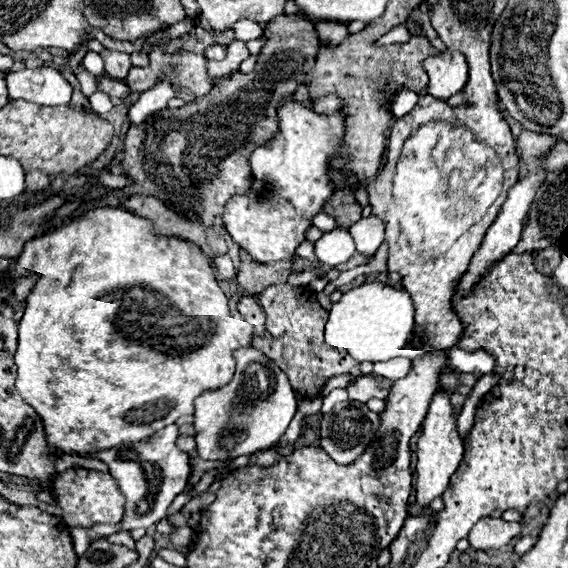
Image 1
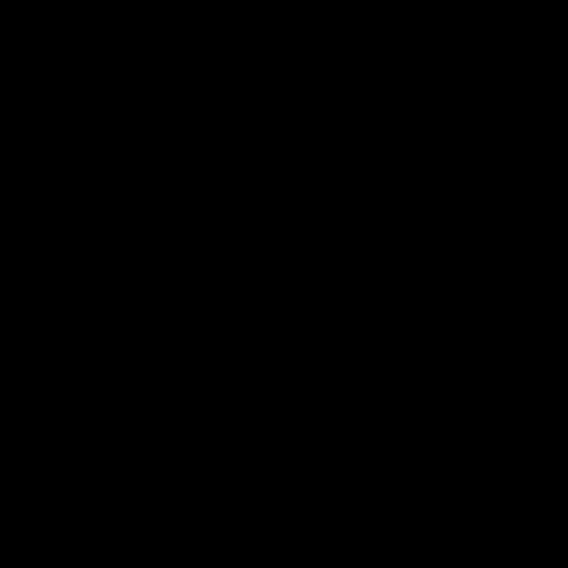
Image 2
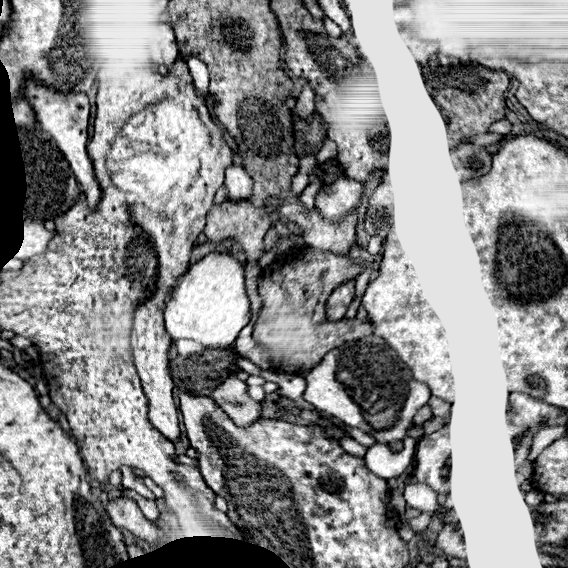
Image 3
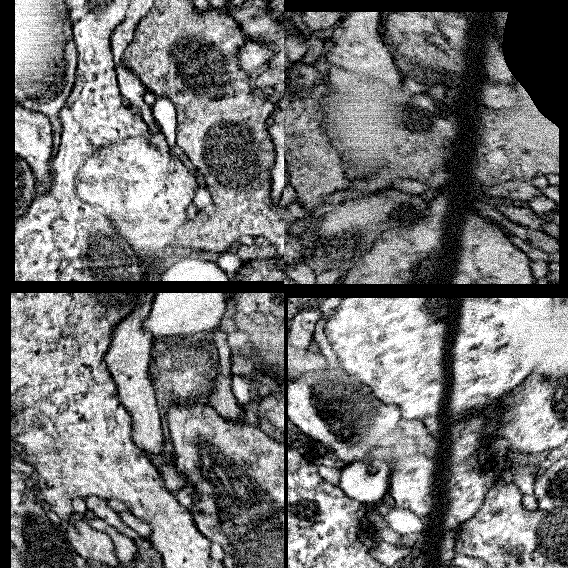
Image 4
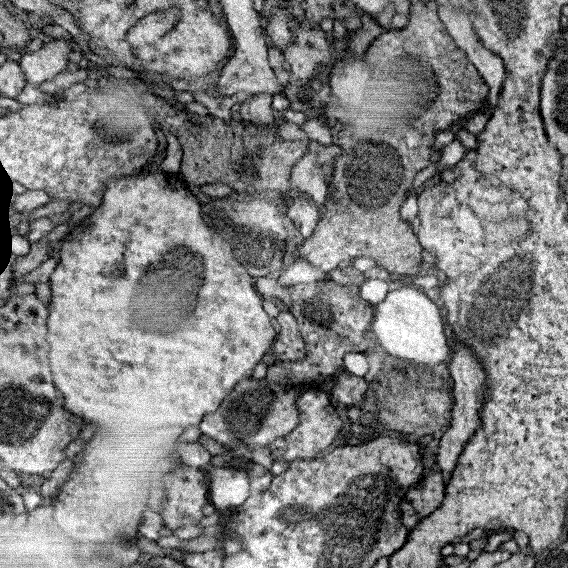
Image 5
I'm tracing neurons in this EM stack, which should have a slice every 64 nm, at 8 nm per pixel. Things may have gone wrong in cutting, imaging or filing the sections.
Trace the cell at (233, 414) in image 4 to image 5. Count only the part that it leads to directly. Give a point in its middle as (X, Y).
(375, 360)

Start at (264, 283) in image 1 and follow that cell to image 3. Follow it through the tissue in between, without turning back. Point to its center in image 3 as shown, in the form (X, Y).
(240, 34)

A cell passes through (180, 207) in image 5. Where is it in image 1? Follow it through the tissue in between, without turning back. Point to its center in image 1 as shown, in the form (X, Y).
(131, 329)

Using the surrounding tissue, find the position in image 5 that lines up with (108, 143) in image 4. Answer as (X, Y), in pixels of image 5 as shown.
(504, 175)

